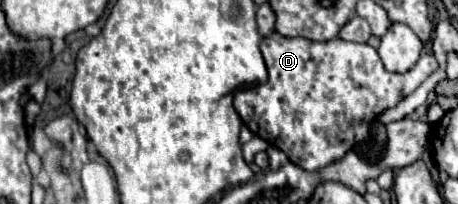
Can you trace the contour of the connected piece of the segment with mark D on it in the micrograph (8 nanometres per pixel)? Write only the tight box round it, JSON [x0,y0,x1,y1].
[236,33,438,171]

